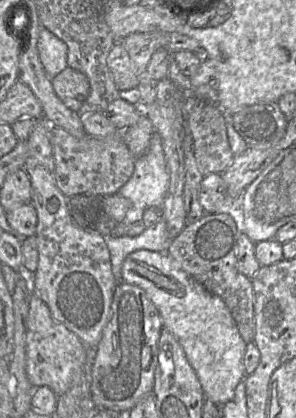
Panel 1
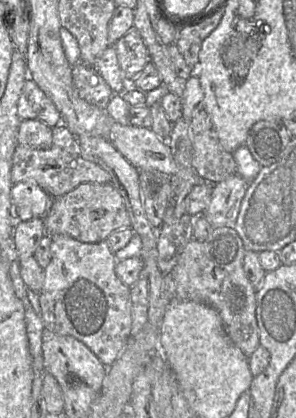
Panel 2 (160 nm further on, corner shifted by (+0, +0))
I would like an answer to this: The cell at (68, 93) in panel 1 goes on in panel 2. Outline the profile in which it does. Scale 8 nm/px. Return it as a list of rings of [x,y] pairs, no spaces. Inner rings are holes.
[[[80,61],[72,66],[72,80],[81,99],[105,110],[113,96],[113,91],[94,65]]]

